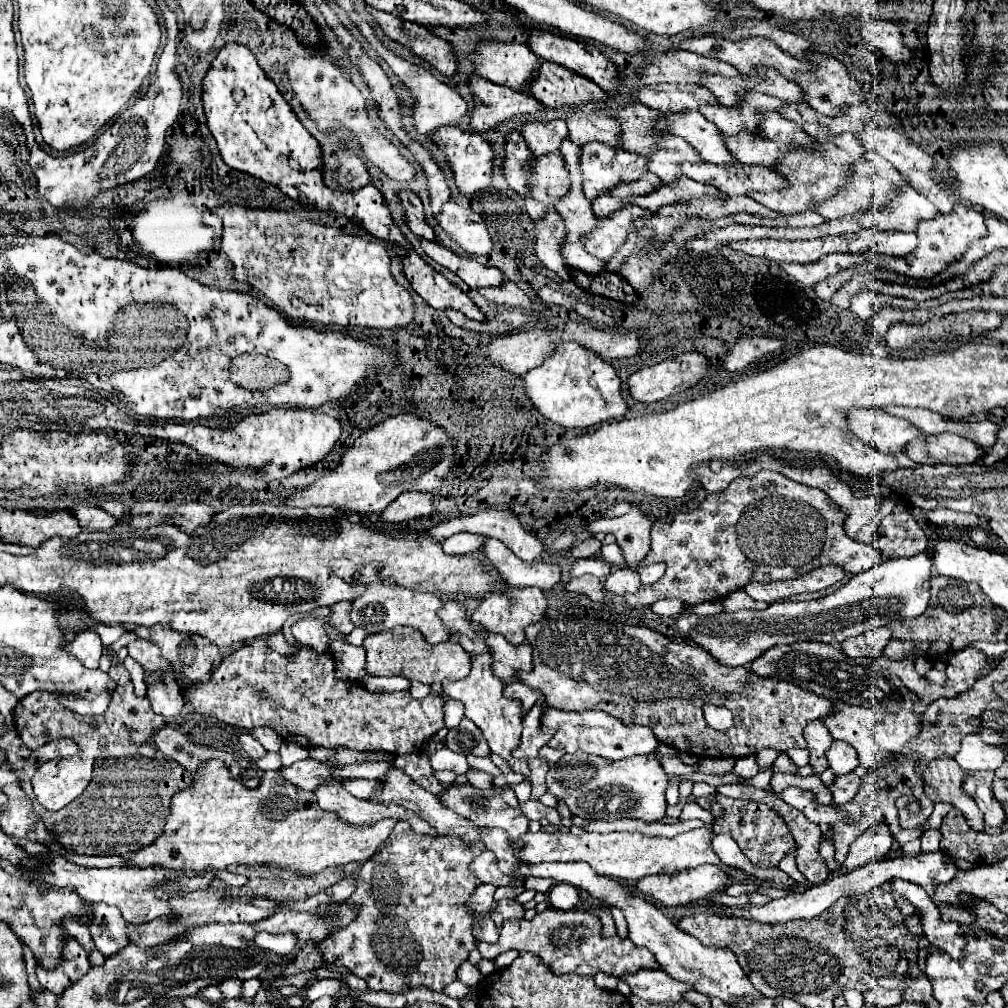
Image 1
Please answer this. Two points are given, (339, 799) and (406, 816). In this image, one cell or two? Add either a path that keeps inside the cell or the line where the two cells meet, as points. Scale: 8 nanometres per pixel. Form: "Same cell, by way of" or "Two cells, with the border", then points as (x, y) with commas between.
Same cell, by way of (396, 813)

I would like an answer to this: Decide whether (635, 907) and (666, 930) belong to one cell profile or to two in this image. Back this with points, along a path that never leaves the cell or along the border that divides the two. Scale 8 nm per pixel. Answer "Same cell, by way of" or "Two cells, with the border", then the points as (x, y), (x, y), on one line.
Same cell, by way of (653, 912)

